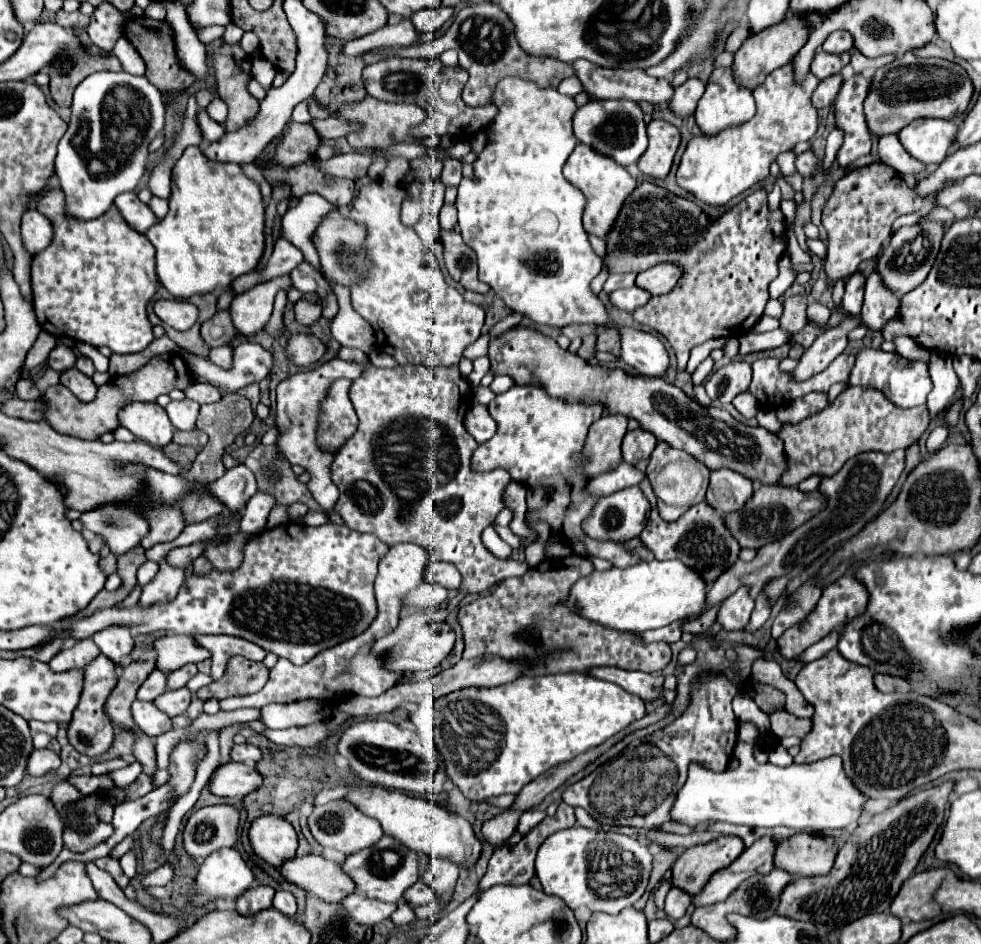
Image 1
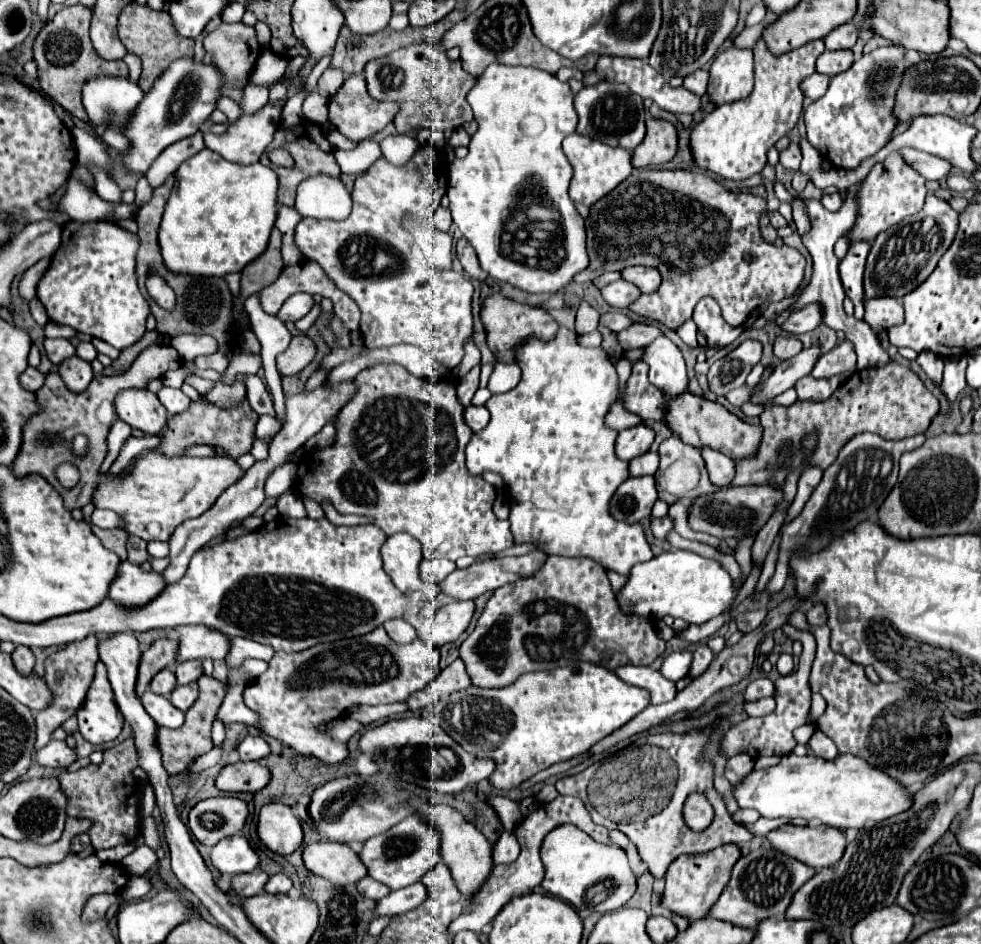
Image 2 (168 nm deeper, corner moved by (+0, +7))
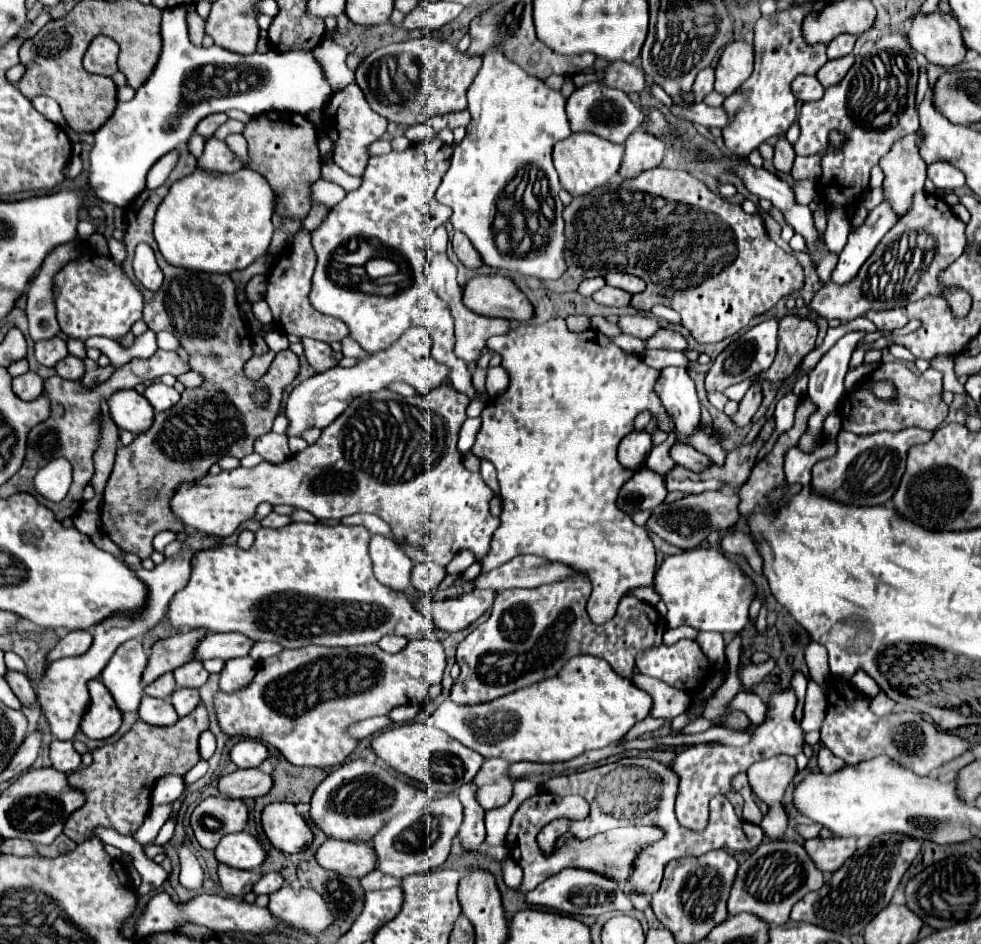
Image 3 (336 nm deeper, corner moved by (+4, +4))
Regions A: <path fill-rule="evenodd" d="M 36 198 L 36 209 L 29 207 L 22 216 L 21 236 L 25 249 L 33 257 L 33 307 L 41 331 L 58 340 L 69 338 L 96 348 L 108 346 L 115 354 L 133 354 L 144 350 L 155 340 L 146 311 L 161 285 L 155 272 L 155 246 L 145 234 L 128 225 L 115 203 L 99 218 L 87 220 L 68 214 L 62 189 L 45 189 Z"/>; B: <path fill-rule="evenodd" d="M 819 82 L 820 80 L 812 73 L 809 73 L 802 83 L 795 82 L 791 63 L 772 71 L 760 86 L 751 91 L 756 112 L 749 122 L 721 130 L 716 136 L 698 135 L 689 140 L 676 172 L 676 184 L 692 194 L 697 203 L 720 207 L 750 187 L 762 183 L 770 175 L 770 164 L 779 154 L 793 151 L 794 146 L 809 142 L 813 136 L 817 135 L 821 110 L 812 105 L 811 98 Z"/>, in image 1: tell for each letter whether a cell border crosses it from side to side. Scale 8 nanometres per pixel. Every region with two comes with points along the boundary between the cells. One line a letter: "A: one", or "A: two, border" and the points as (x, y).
A: two, border (34, 209), (39, 211), (51, 223), (52, 237), (49, 243), (33, 257)
B: one

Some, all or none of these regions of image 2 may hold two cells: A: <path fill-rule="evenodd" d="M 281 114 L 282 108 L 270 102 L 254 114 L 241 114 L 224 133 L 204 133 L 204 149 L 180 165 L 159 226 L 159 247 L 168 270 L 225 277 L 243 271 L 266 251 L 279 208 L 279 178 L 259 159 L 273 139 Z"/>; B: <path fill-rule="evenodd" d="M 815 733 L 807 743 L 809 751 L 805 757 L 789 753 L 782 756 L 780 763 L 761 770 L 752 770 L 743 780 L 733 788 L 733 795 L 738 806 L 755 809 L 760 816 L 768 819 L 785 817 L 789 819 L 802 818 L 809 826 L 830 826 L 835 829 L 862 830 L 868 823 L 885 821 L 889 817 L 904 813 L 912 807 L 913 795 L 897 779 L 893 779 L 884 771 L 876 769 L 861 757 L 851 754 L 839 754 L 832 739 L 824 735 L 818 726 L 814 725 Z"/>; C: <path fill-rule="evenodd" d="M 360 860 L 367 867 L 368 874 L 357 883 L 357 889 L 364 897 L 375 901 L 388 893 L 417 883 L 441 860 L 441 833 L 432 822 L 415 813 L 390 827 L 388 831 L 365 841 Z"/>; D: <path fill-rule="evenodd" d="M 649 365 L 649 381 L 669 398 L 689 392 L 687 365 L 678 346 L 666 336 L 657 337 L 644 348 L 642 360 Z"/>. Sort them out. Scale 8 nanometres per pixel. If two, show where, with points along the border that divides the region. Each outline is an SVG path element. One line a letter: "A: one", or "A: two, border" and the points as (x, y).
A: two, border (205, 147), (231, 162), (240, 164), (258, 162)
B: two, border (838, 753), (831, 760), (812, 754)
C: two, border (367, 875), (369, 874), (379, 882), (383, 882), (390, 889)
D: one

